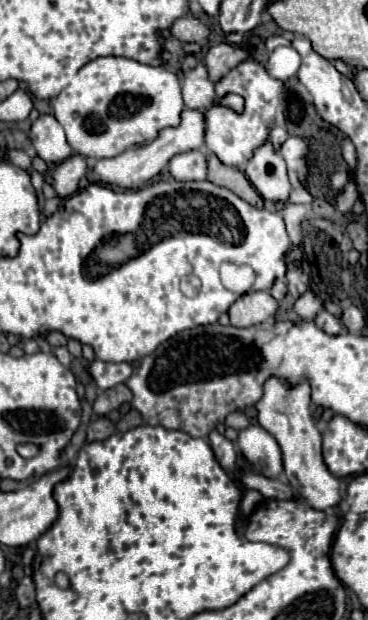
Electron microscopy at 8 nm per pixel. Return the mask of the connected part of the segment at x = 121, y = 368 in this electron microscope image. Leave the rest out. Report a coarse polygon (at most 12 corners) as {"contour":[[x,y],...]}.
{"contour":[[95,360],[91,372],[97,388],[125,382],[133,366]]}

